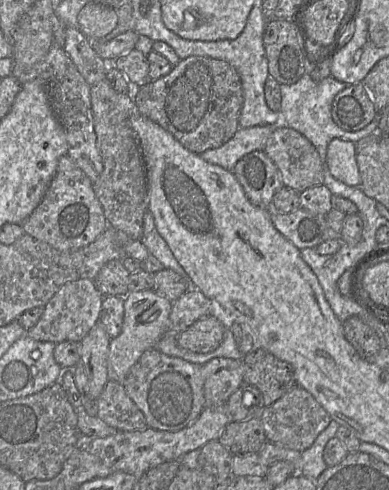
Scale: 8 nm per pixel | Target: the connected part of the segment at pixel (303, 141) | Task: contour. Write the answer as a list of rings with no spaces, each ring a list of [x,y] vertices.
[[[278,126],[264,152],[281,172],[284,186],[301,193],[324,183],[324,165],[317,149],[298,131]]]

